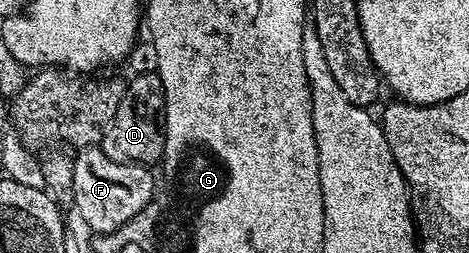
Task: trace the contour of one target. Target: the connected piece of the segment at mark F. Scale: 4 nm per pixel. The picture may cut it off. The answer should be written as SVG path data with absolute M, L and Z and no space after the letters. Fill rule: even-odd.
M101 148L79 150L73 155L74 175L70 181L74 190L74 206L82 217L82 222L95 235L107 234L128 224L136 212L140 212L155 201L154 178L144 166L134 166L131 162L117 162L108 157Z

